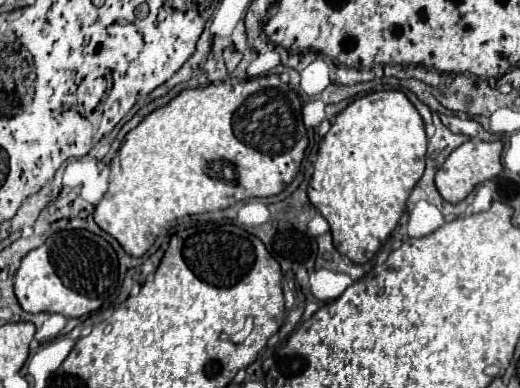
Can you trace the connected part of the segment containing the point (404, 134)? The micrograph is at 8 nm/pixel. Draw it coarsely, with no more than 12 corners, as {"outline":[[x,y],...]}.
{"outline":[[368,93],[320,143],[308,199],[366,263],[424,173],[424,121]]}

